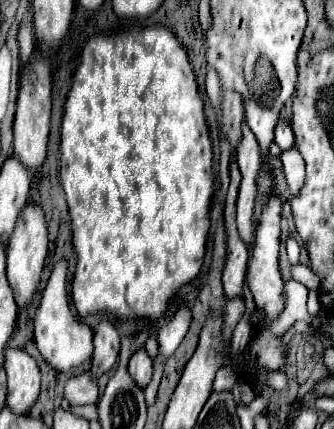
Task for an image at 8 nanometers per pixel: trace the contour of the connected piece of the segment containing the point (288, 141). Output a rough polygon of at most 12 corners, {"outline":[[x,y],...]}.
{"outline":[[276,124],[274,142],[282,152],[292,148],[288,124]]}

